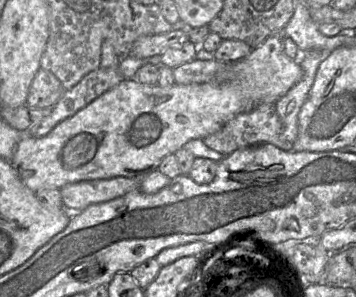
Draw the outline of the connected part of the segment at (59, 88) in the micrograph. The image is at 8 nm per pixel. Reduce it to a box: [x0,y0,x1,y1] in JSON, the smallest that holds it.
[26,68,66,108]

